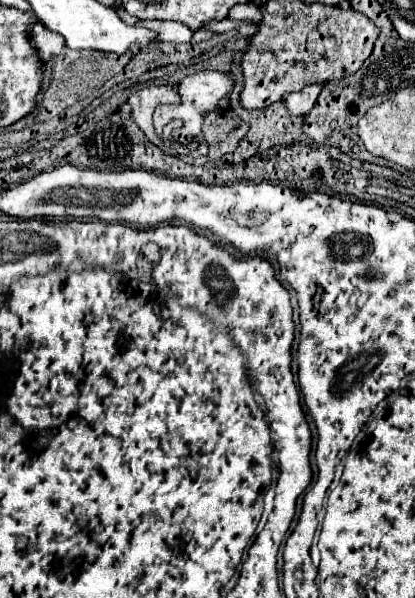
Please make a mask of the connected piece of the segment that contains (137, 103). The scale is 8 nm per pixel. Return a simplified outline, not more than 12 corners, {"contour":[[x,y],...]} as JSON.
{"contour":[[146,86],[128,98],[134,122],[160,146],[152,126],[158,104],[178,104],[174,86]]}

